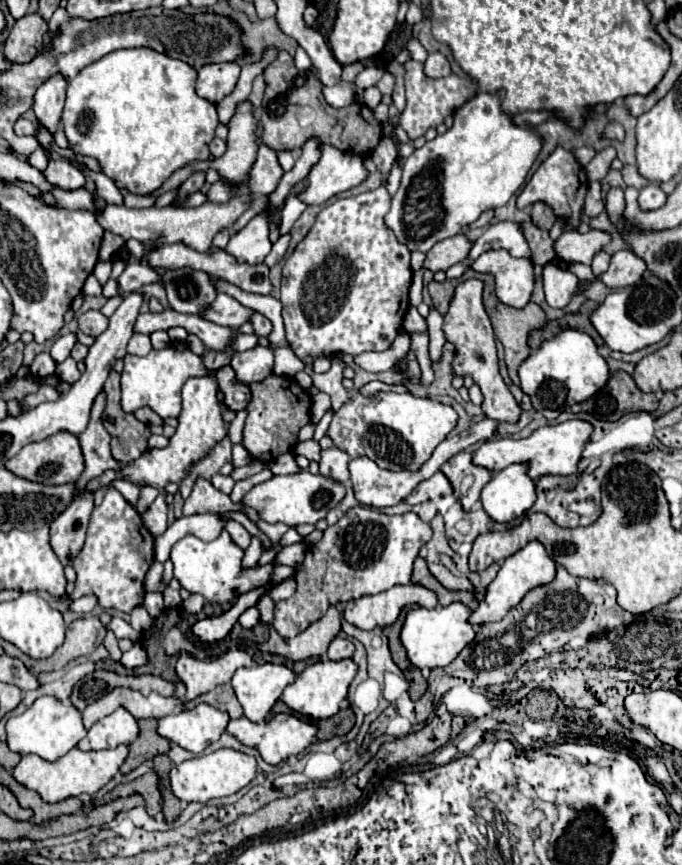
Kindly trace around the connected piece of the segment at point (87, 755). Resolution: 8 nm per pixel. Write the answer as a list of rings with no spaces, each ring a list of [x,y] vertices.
[[[118,746],[114,750],[98,750],[98,752],[82,752],[78,748],[72,748],[68,754],[64,754],[56,762],[46,762],[34,754],[26,754],[16,764],[12,774],[22,786],[38,792],[42,796],[42,800],[54,804],[54,802],[62,802],[72,796],[98,792],[118,772],[118,768],[126,760],[126,756],[128,756],[126,746]]]

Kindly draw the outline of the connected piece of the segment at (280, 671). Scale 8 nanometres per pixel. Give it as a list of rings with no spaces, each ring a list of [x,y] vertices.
[[[262,664],[238,668],[232,676],[232,688],[250,722],[262,722],[282,696],[284,688],[296,680],[296,674],[280,664]]]

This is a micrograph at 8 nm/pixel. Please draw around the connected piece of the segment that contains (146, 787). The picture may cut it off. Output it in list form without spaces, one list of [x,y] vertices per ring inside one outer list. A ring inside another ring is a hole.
[[[148,772],[148,774],[140,776],[140,778],[136,778],[134,782],[118,784],[102,800],[96,800],[96,804],[108,804],[108,802],[112,802],[116,798],[124,798],[124,796],[132,796],[132,794],[140,794],[146,800],[148,812],[152,812],[152,810],[158,812],[162,808],[162,796],[160,796],[160,790],[158,790],[156,772]]]

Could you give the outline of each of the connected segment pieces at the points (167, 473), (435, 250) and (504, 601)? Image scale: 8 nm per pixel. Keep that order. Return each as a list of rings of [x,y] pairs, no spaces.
[[[190,378],[184,388],[182,388],[182,412],[180,412],[180,422],[176,428],[176,434],[170,438],[166,448],[148,448],[140,458],[134,462],[122,466],[120,470],[106,470],[102,476],[90,480],[86,484],[86,492],[96,492],[100,488],[110,486],[114,480],[128,480],[136,484],[138,488],[142,486],[154,486],[162,490],[170,482],[180,482],[188,476],[188,470],[192,464],[200,462],[208,452],[228,434],[228,428],[222,420],[222,406],[216,400],[216,390],[218,384],[216,380],[210,378]]]
[[[462,232],[458,236],[446,238],[446,240],[434,244],[430,252],[426,252],[424,268],[430,270],[430,272],[448,270],[454,264],[464,262],[468,258],[470,248],[472,248],[472,244],[468,242],[468,238]]]
[[[536,540],[530,542],[530,544],[526,544],[522,550],[518,550],[510,558],[506,558],[506,562],[502,564],[498,576],[490,582],[490,586],[486,590],[486,598],[472,612],[472,616],[470,616],[468,622],[470,624],[488,624],[488,622],[502,620],[530,590],[554,582],[554,576],[556,576],[556,564],[546,554],[544,546],[540,542],[536,542]]]

